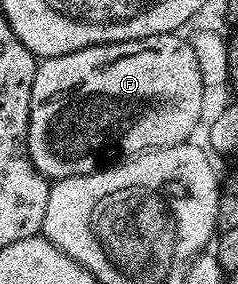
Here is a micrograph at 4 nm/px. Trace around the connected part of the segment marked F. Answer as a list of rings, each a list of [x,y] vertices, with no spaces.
[[[177,33],[168,35],[152,35],[146,39],[132,39],[118,43],[104,43],[91,45],[87,49],[79,49],[75,53],[63,53],[63,57],[51,57],[38,62],[35,81],[31,85],[31,105],[29,106],[29,124],[27,125],[27,149],[29,160],[35,165],[40,175],[50,181],[75,177],[76,175],[90,175],[102,165],[116,165],[124,160],[142,155],[145,151],[154,151],[160,147],[170,147],[186,142],[189,135],[197,127],[201,119],[201,102],[205,99],[207,85],[199,73],[199,63],[195,61],[195,51],[188,38],[180,39]]]

